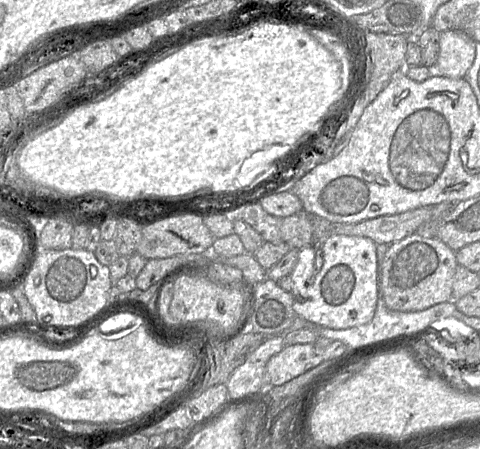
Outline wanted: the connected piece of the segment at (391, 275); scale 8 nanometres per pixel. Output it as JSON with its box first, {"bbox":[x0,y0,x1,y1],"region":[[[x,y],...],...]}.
{"bbox":[379,233,458,312],"region":[[[413,233],[388,246],[380,264],[379,291],[390,310],[413,312],[452,300],[452,286],[458,266],[456,252],[443,241]]]}

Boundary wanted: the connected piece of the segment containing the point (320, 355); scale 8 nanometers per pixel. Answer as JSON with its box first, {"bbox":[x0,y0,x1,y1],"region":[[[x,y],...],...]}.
{"bbox":[267,344,324,386],"region":[[[314,344],[286,345],[267,363],[269,386],[282,385],[324,362],[324,350]]]}

